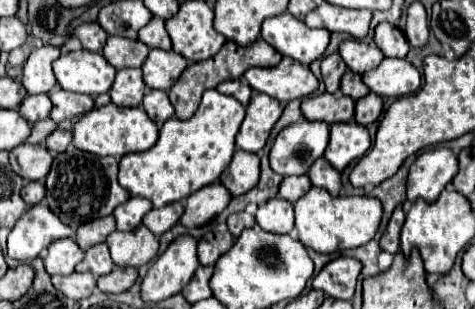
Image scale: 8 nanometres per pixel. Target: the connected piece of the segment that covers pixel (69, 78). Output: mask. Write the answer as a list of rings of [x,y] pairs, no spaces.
[[[77,50],[63,52],[53,62],[53,72],[63,90],[99,96],[109,92],[117,70],[103,58],[103,54]]]

